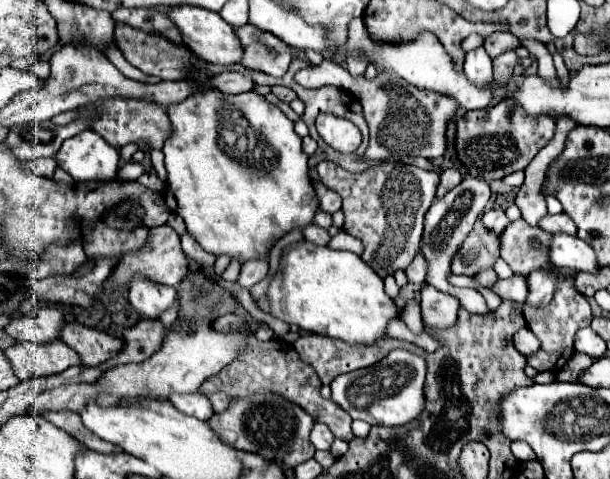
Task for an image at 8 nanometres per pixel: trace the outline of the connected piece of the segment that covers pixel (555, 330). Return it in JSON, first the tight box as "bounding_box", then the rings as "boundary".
{"bounding_box":[523,279,593,373],"boundary":[[[567,279],[567,281],[563,281],[559,285],[559,289],[555,293],[555,299],[547,307],[535,309],[535,307],[525,303],[523,316],[527,321],[527,327],[541,341],[539,353],[533,353],[531,357],[526,358],[527,365],[537,369],[537,371],[551,371],[551,373],[557,373],[559,369],[563,369],[563,365],[571,359],[571,355],[575,353],[573,351],[573,335],[575,335],[575,331],[581,329],[581,327],[587,327],[591,323],[591,319],[593,319],[591,307],[589,307],[587,299],[579,291],[575,291],[573,279]]]}

